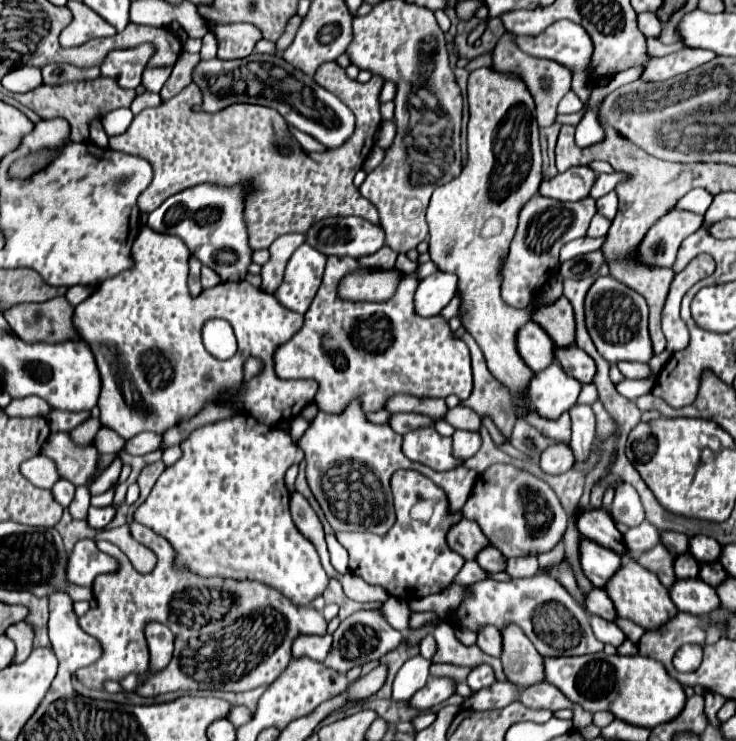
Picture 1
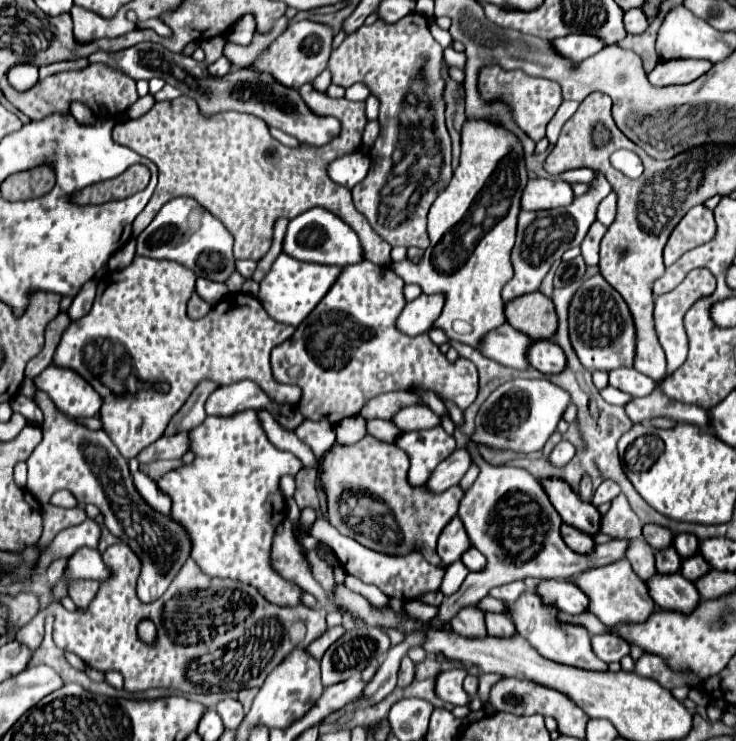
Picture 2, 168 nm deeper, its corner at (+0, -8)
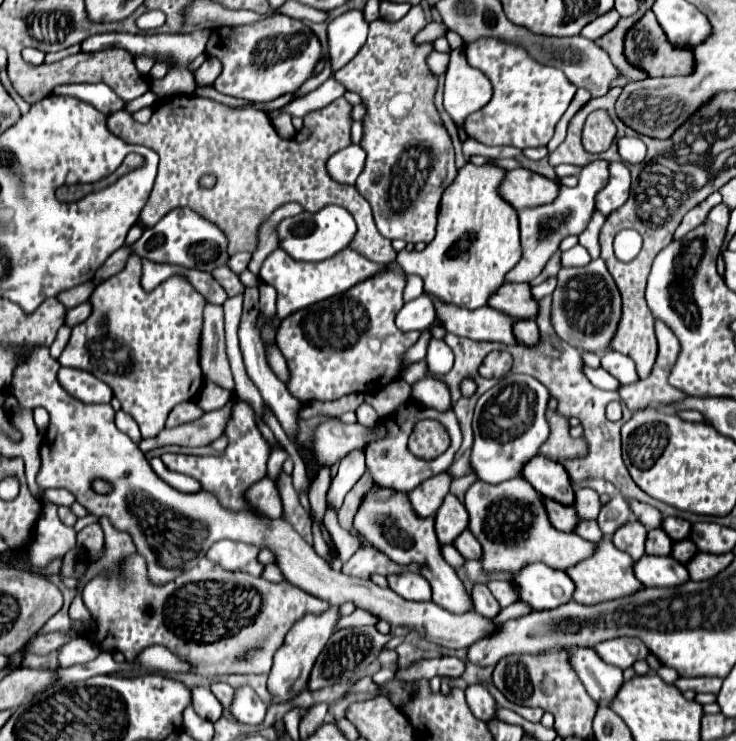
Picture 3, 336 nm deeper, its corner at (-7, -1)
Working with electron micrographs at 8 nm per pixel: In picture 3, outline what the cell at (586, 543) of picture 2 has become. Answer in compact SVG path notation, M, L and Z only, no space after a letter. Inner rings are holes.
M544 500L544 504L548 506L548 514L550 514L552 526L556 526L556 530L562 530L562 532L576 530L580 518L578 518L574 506L564 506L564 504L558 504L552 500Z

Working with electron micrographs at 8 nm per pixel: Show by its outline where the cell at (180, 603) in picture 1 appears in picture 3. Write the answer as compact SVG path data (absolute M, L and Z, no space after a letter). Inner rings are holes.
M134 552L120 562L120 572L102 572L92 578L82 598L92 616L92 626L74 620L72 630L92 638L104 652L122 652L132 664L152 644L168 646L172 654L188 662L190 674L268 674L272 656L282 646L292 624L308 614L322 614L328 602L288 584L254 578L246 572L230 572L202 558L192 570L166 586L152 586L146 578L146 562Z

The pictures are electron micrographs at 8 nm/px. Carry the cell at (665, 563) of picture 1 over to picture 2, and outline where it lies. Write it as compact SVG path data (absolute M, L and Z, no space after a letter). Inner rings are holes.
M641 537L629 541L629 549L625 553L625 559L631 563L633 571L647 581L649 577L653 577L655 571L655 551L649 543L645 543Z

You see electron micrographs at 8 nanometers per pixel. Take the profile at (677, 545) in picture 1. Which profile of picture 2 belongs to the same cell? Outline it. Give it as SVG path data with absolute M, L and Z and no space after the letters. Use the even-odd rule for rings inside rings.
M643 525L643 539L653 547L653 549L665 549L673 541L673 533L661 525Z

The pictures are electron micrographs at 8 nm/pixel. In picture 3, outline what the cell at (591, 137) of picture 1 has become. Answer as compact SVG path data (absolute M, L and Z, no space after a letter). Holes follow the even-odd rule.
M610 10L608 14L604 14L604 16L592 20L590 24L586 24L586 26L582 28L580 36L590 38L590 40L598 40L598 38L602 38L604 34L608 34L612 28L616 28L618 20L620 20L620 14L616 14L616 10Z

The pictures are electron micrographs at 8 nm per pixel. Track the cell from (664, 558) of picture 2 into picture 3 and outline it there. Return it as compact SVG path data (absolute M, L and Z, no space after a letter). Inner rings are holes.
M650 530L648 532L648 546L646 554L652 556L670 556L672 554L672 540L664 530Z

